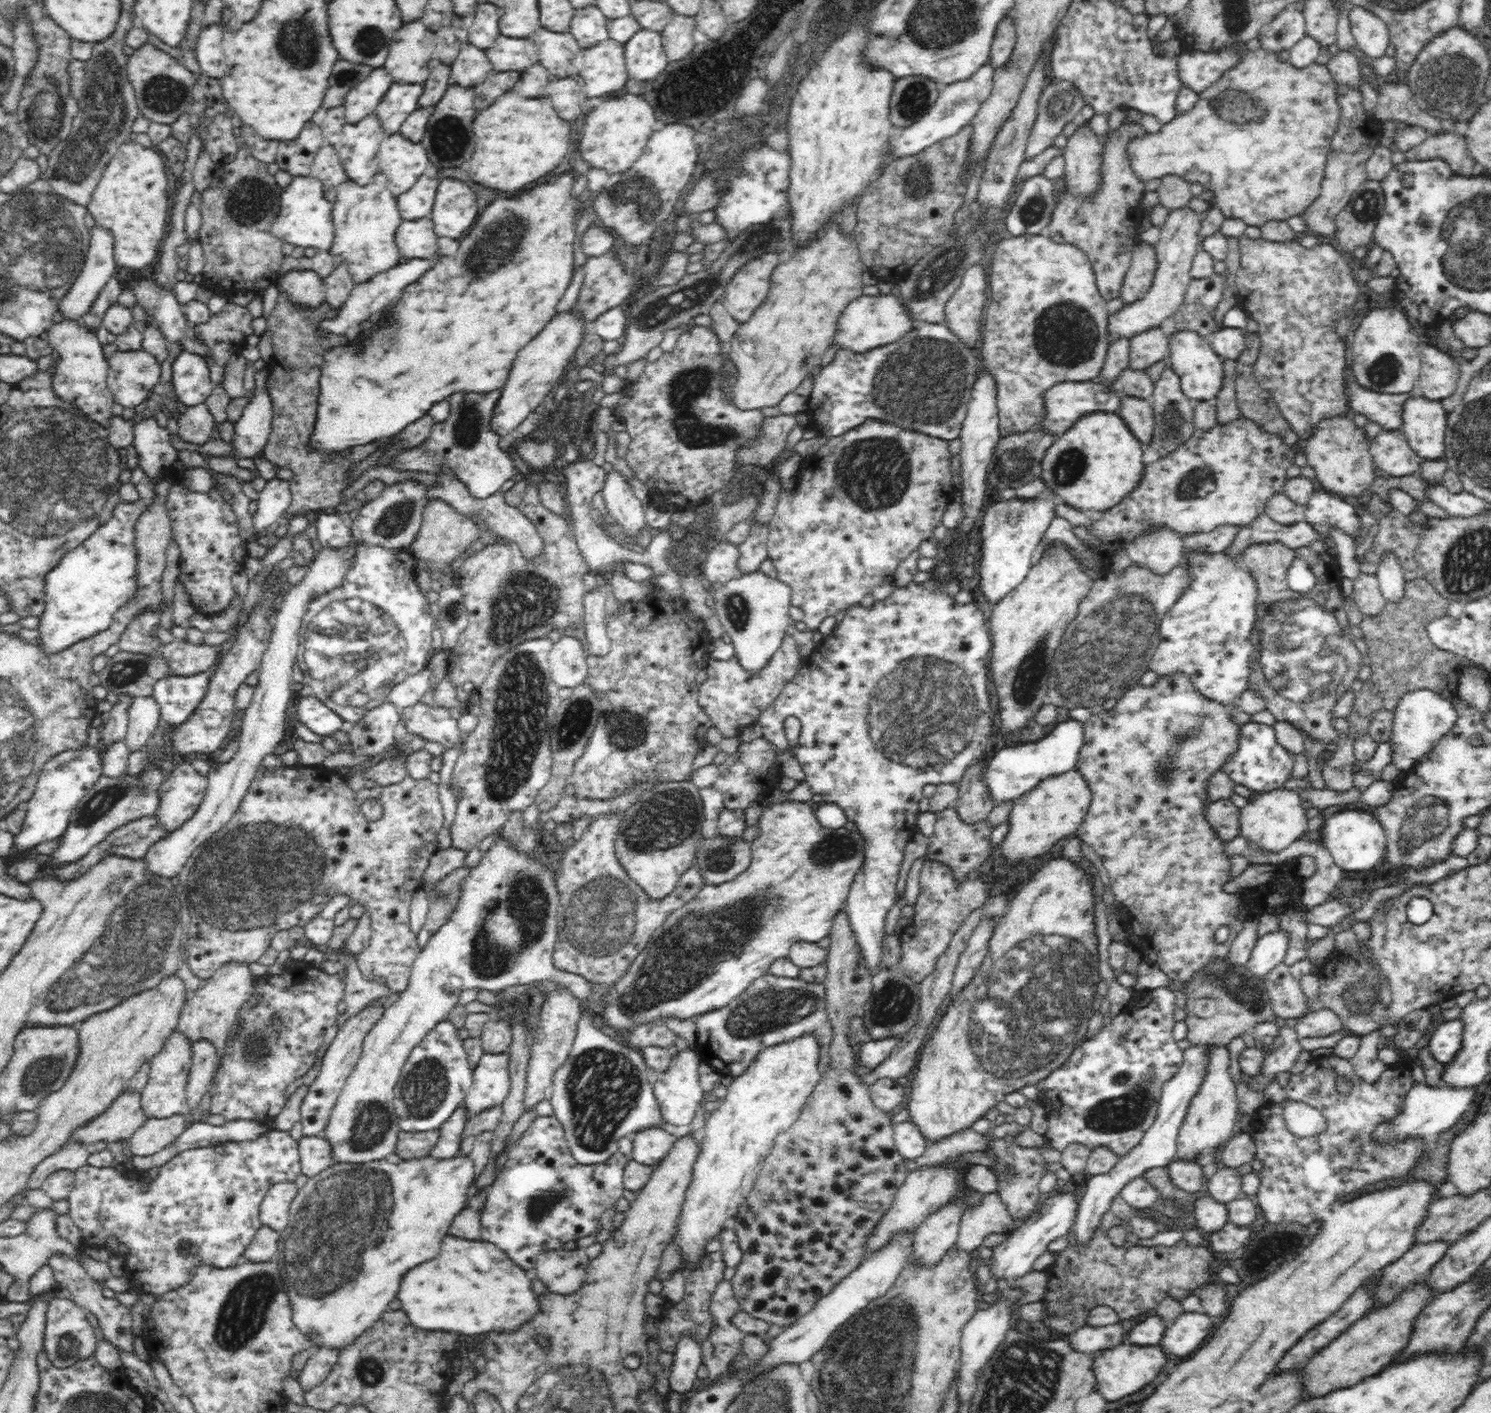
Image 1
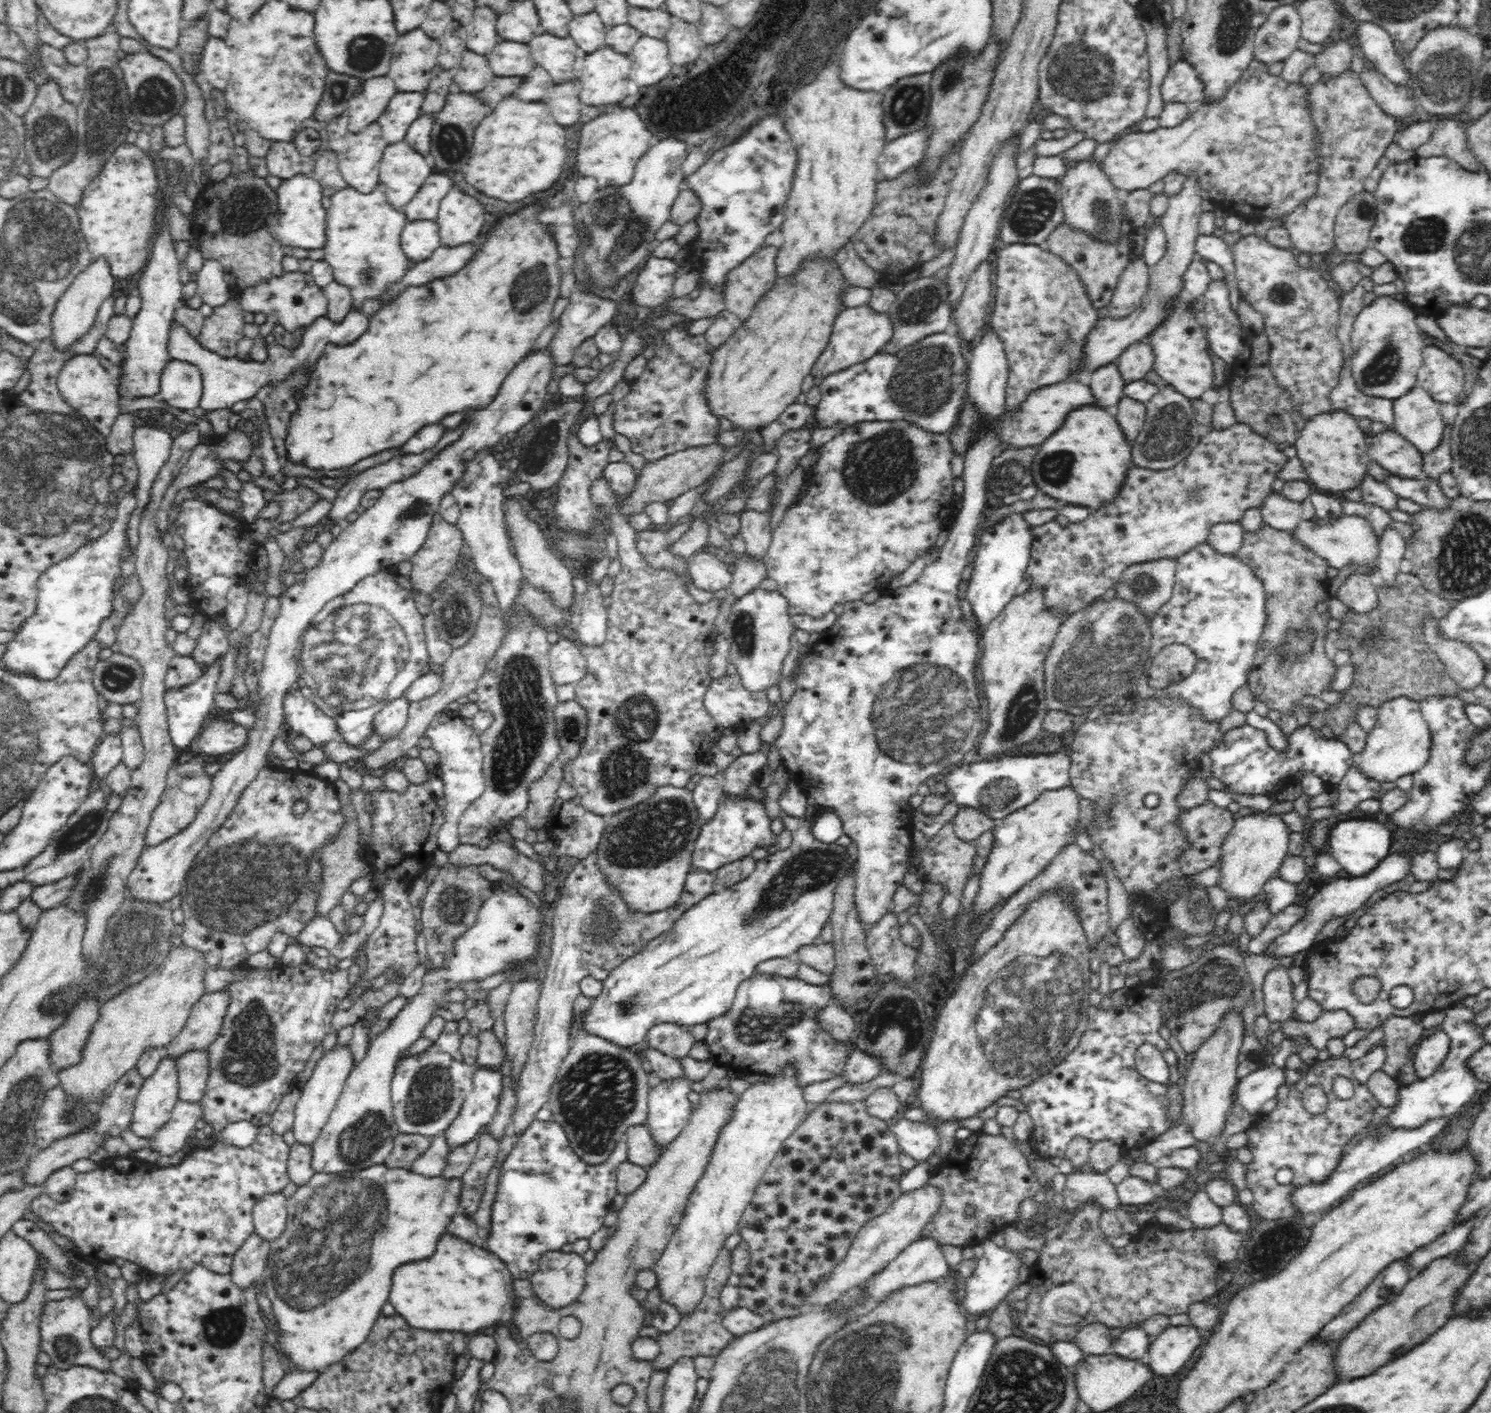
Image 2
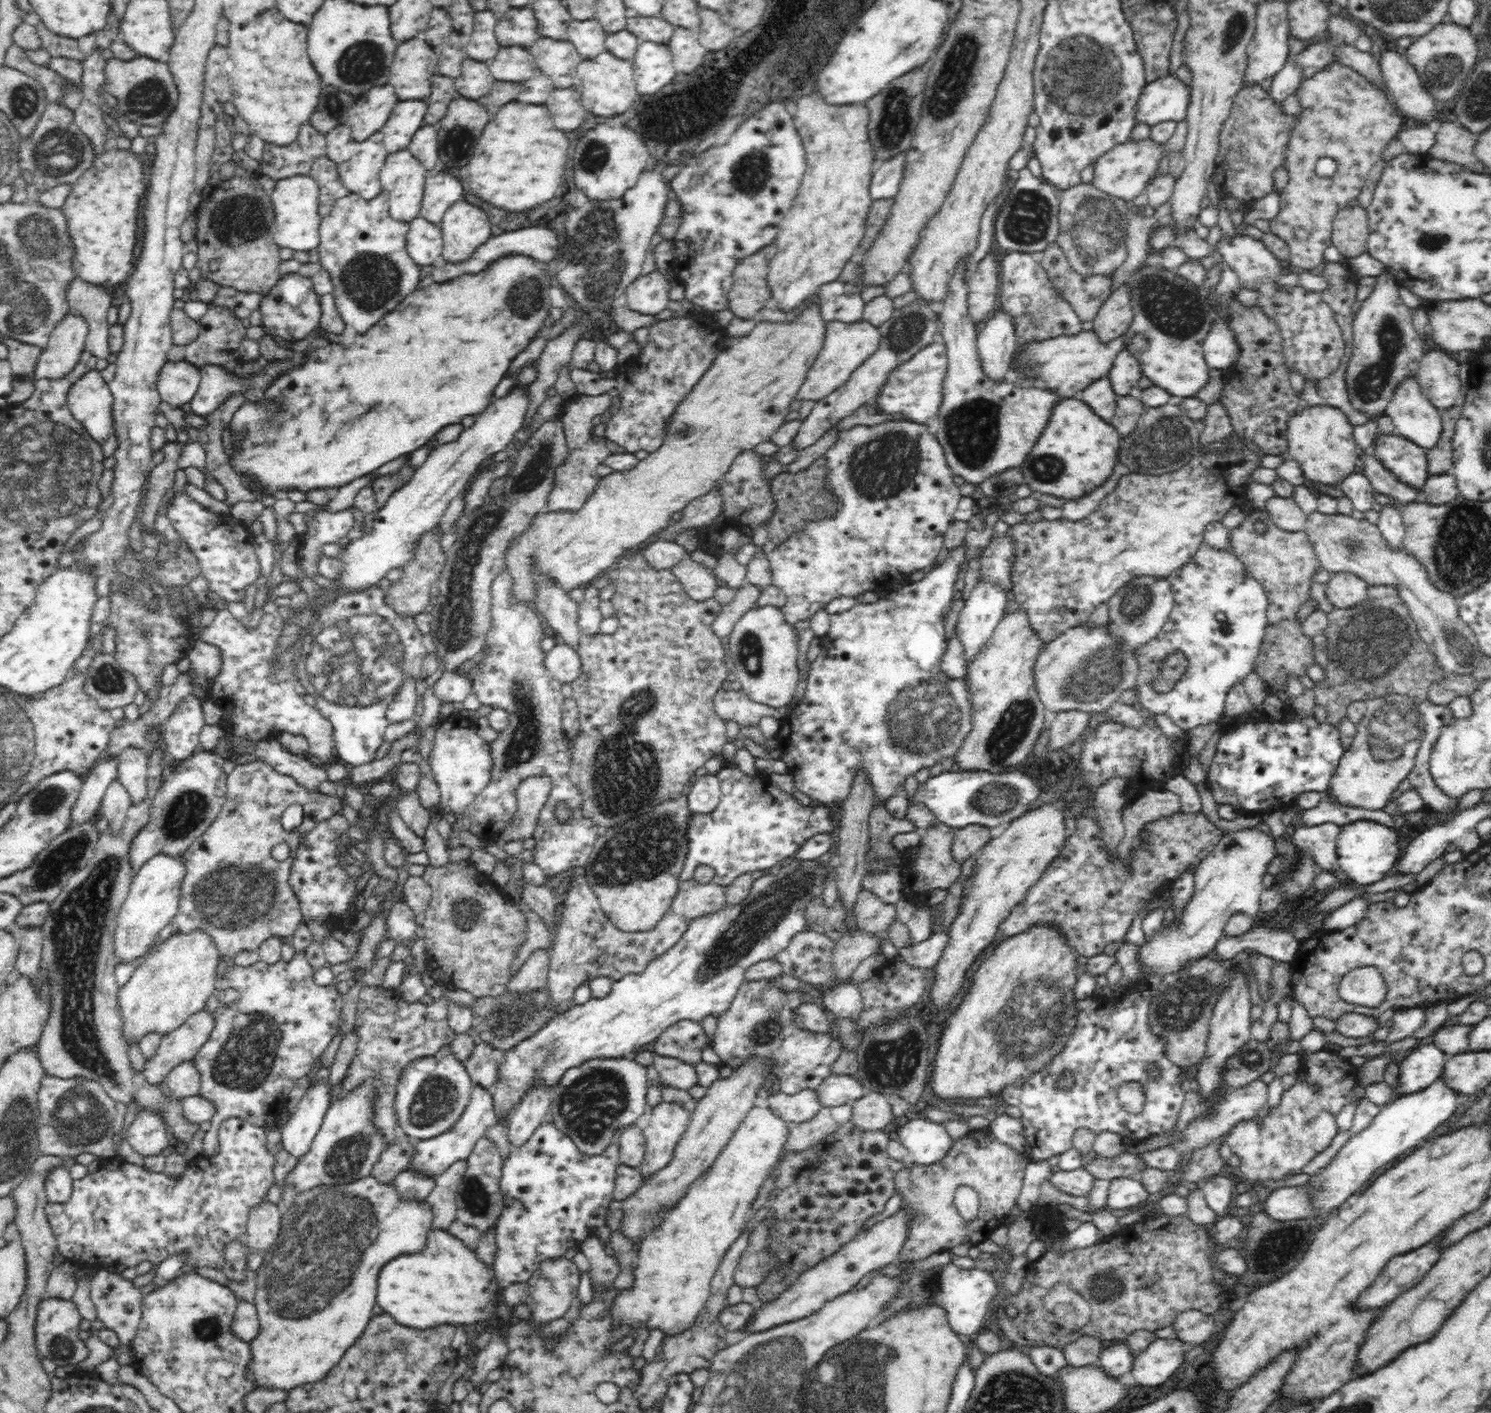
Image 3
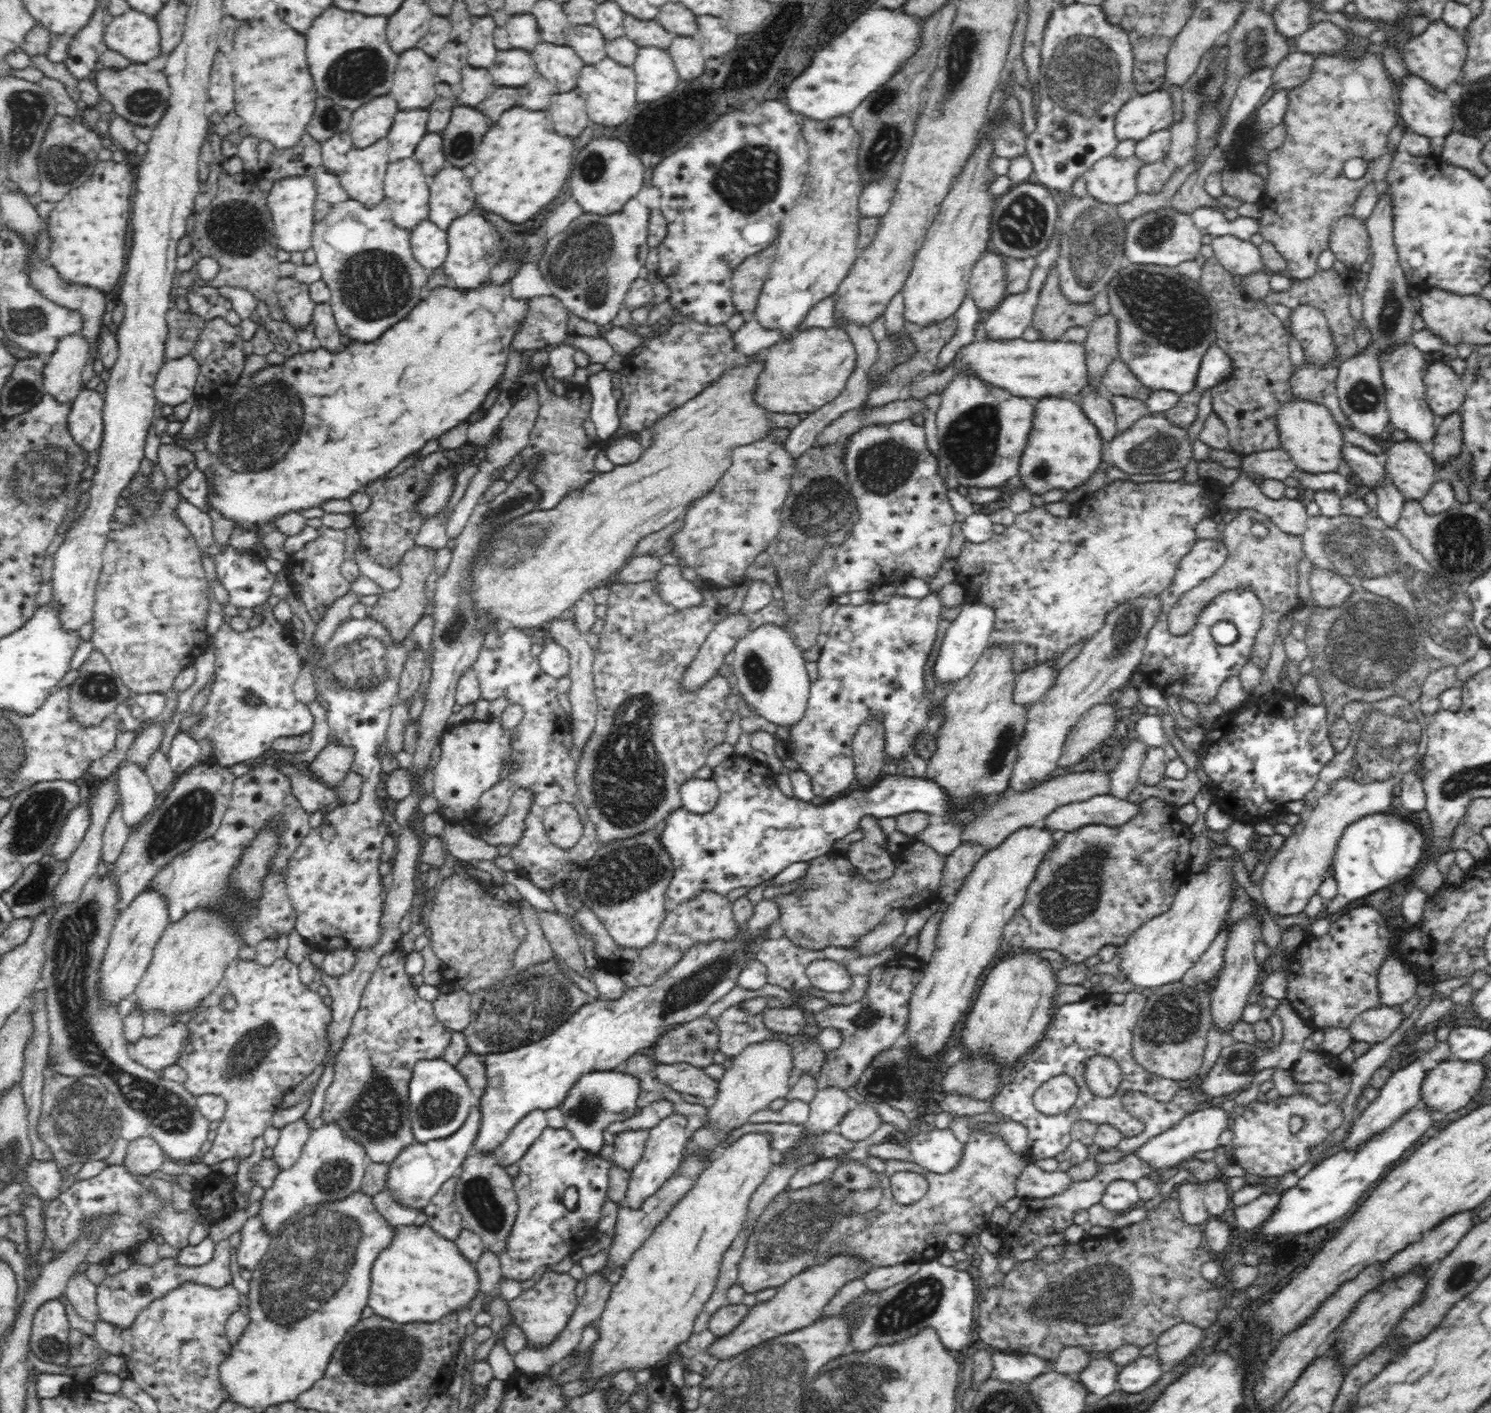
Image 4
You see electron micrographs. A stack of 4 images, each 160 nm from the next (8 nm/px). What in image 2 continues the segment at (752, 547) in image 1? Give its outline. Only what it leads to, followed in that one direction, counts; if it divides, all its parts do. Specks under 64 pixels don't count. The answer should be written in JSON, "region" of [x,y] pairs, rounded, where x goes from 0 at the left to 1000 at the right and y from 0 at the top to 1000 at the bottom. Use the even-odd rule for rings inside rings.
{"region":[[[502,393],[491,394],[489,398],[493,399],[492,410],[490,413],[491,424],[496,424],[498,421],[510,415],[510,412],[514,408],[514,402],[512,397],[506,397]]]}

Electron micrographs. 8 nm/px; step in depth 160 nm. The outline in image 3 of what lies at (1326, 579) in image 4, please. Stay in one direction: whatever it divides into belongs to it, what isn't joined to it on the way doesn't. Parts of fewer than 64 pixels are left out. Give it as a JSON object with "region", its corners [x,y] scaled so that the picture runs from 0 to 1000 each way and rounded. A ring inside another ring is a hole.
{"region":[[[903,405],[893,406],[888,420],[895,430],[907,430],[916,425],[918,413]]]}

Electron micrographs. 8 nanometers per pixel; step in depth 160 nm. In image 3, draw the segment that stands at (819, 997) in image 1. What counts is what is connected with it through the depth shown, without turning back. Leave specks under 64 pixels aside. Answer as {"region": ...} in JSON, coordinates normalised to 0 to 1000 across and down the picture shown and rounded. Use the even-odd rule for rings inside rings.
{"region":[[[512,693],[499,695],[492,703],[489,715],[482,719],[482,728],[476,740],[492,757],[504,747],[515,747],[520,752],[520,762],[524,766],[524,772],[534,774],[549,770],[557,761],[557,756],[562,750],[565,740],[555,731],[539,730],[534,726],[534,715],[539,710],[549,708],[550,702],[538,697],[534,701],[526,701],[521,695]]]}

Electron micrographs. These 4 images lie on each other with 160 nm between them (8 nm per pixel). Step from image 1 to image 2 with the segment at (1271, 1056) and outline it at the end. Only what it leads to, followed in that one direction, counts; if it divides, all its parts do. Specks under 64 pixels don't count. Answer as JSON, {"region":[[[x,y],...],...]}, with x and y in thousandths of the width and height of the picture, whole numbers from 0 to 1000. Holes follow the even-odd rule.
{"region":[[[850,752],[849,754],[831,764],[827,780],[836,787],[846,789],[846,783],[856,776],[861,766],[861,757]]]}

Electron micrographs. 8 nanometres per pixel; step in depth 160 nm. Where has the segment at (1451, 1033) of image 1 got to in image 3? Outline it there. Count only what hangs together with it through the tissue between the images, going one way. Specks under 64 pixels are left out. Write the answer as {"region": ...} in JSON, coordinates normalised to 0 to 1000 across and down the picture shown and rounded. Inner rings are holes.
{"region":[[[962,738],[952,740],[938,753],[939,760],[938,760],[938,767],[934,769],[934,780],[935,778],[952,773],[962,766],[962,764],[967,760],[967,754],[970,752],[971,747],[967,745]]]}

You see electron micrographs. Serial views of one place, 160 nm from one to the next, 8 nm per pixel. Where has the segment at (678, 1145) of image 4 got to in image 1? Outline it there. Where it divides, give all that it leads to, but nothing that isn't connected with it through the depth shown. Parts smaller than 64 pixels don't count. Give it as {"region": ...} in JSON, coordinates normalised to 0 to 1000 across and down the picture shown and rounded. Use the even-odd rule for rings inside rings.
{"region":[[[465,742],[457,745],[451,749],[451,753],[446,758],[438,761],[438,774],[445,792],[444,796],[447,795],[451,795],[451,797],[458,797],[464,794],[467,784],[472,774],[468,764],[468,758],[467,758],[469,752],[470,750]]]}

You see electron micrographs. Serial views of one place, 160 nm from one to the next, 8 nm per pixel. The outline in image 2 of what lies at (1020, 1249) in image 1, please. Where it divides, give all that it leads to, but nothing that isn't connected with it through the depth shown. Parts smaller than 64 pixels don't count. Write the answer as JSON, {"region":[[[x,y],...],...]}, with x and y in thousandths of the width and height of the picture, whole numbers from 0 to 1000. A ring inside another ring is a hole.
{"region":[[[661,878],[659,880],[660,889],[655,892],[655,896],[650,904],[643,907],[645,909],[645,924],[648,924],[648,929],[654,934],[665,929],[681,911],[683,907],[683,897],[684,890],[683,886],[675,886],[667,878]]]}

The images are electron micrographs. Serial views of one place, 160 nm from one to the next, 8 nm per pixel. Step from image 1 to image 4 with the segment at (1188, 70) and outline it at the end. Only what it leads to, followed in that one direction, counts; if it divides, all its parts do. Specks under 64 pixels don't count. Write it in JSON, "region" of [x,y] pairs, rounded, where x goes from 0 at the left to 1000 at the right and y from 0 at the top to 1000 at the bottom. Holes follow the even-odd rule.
{"region":[[[781,62],[768,67],[761,67],[750,78],[748,96],[750,100],[763,100],[771,95],[786,88],[786,71]]]}

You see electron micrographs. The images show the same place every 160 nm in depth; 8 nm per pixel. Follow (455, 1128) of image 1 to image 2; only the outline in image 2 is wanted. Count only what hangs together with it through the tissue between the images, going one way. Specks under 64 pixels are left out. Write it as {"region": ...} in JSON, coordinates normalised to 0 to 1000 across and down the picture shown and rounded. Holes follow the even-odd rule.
{"region":[[[297,803],[289,805],[289,810],[286,814],[276,823],[274,828],[280,831],[286,832],[286,834],[294,833],[297,832],[298,826],[302,815],[298,808]]]}

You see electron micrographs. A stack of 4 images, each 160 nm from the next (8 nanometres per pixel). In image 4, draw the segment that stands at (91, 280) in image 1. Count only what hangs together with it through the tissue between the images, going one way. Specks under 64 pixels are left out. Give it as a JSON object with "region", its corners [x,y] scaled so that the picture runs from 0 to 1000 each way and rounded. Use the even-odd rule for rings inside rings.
{"region":[[[54,237],[39,241],[29,262],[29,277],[44,287],[48,287],[55,277],[54,263],[60,253],[61,244]]]}

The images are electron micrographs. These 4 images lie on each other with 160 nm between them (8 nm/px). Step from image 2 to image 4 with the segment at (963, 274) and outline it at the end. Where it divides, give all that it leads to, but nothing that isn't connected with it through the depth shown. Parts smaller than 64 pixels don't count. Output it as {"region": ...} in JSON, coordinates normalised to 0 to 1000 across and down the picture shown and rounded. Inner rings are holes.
{"region":[[[645,260],[642,261],[641,267],[635,271],[634,277],[632,279],[630,285],[630,289],[629,289],[628,292],[628,302],[629,303],[629,311],[630,312],[630,326],[636,331],[636,338],[641,338],[643,343],[647,344],[649,346],[652,345],[659,346],[670,345],[670,344],[673,343],[675,340],[677,340],[680,337],[683,337],[684,323],[687,321],[691,304],[692,304],[692,300],[694,297],[694,287],[691,285],[691,282],[689,283],[688,282],[685,282],[685,280],[677,279],[677,277],[673,276],[672,274],[665,273],[661,269],[657,268],[655,265],[652,265],[652,263],[649,262],[649,260]]]}

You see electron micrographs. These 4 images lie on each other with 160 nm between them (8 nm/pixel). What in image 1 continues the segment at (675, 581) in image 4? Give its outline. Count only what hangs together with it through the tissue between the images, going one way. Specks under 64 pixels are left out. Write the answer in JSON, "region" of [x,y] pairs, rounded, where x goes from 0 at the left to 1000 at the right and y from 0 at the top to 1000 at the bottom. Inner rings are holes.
{"region":[[[484,383],[474,391],[471,397],[471,406],[474,408],[474,412],[484,414],[494,410],[498,407],[495,402],[495,387],[488,384]]]}

